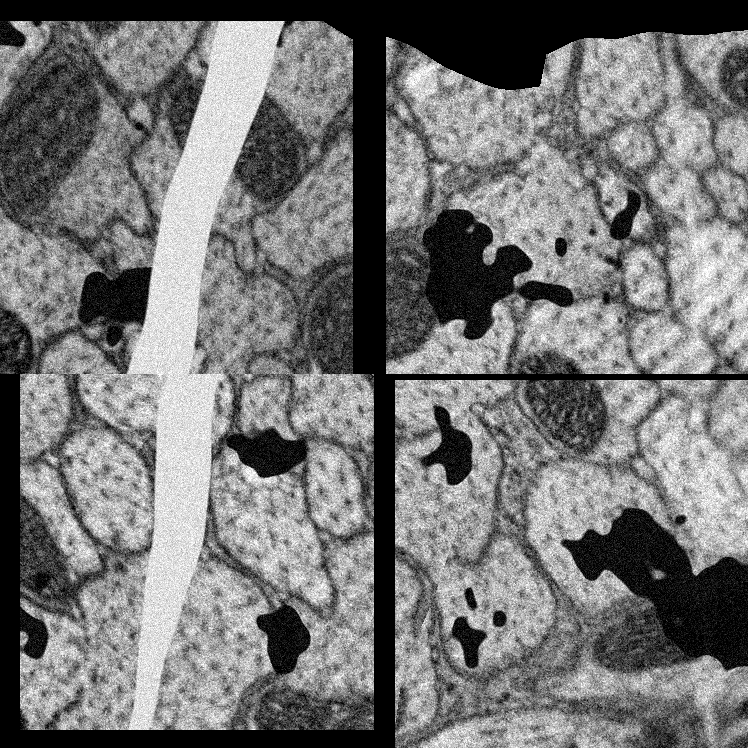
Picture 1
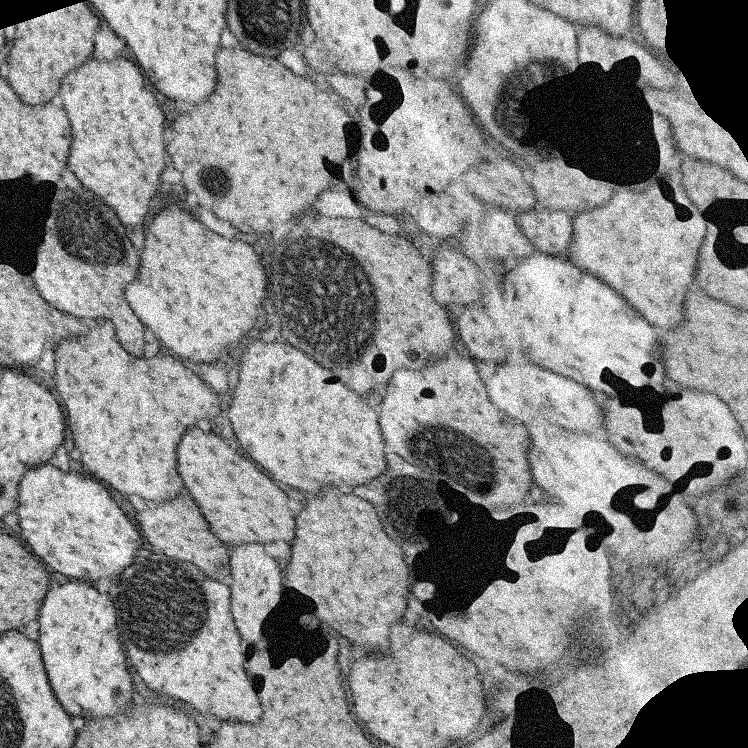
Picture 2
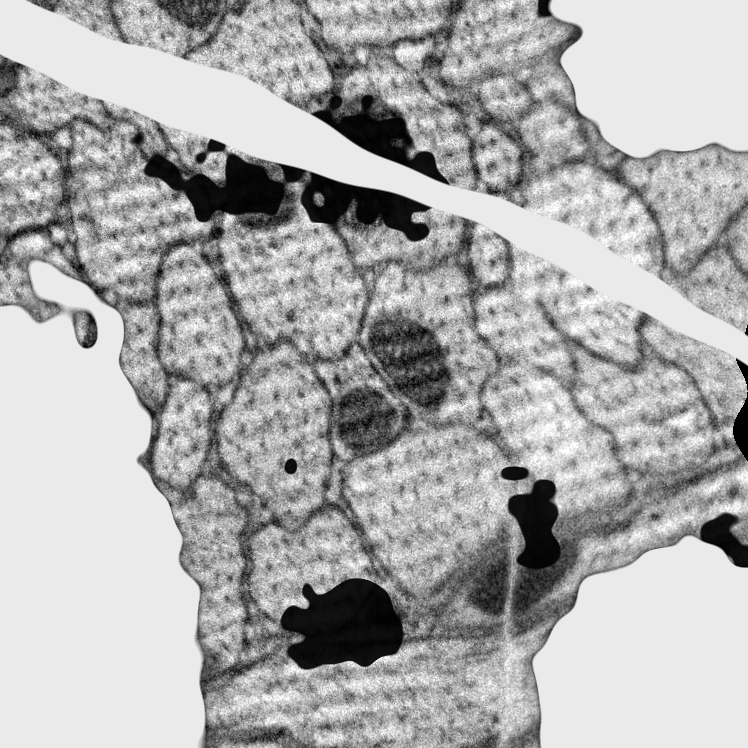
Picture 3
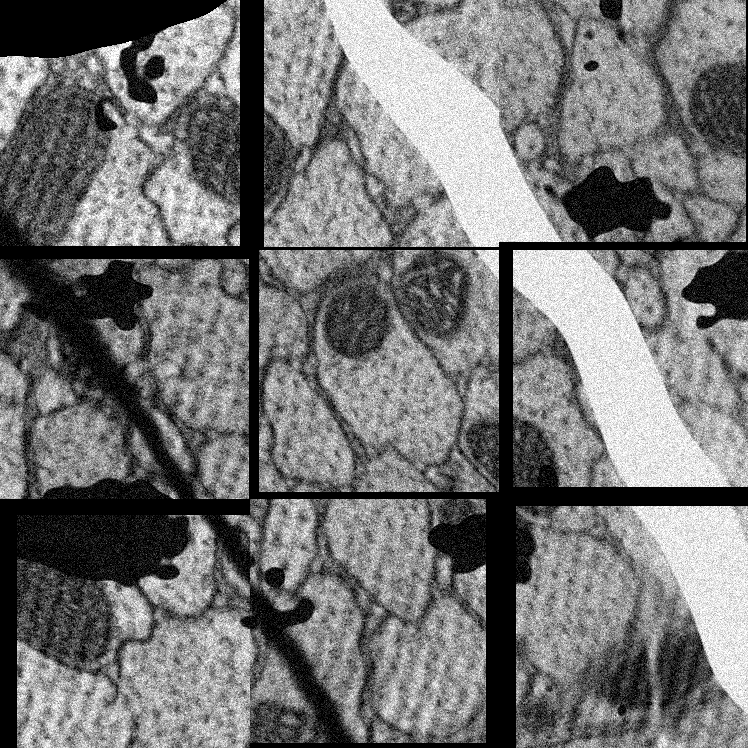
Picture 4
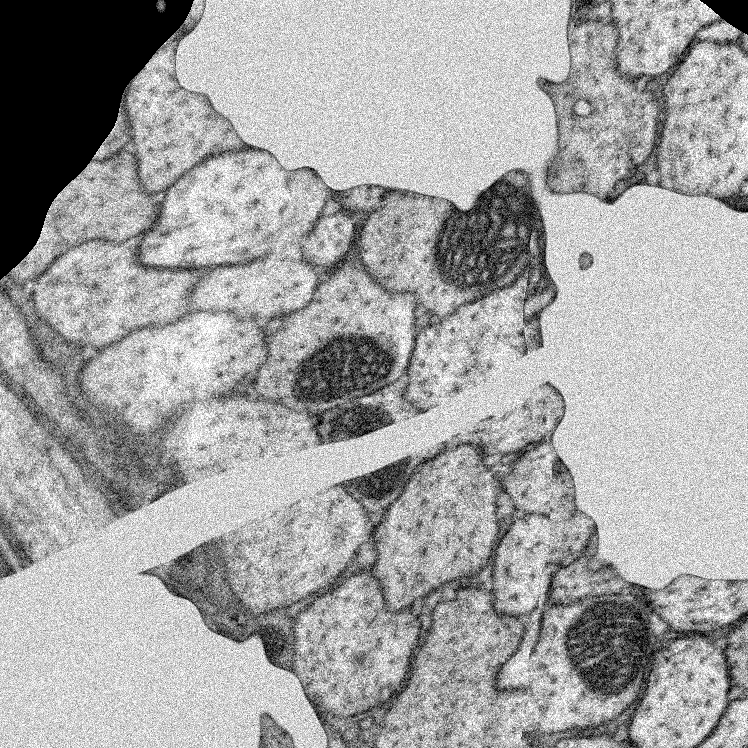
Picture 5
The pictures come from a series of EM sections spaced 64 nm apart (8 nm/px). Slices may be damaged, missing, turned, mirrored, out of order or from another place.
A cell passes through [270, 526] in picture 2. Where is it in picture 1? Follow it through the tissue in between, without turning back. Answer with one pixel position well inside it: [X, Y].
[330, 398]

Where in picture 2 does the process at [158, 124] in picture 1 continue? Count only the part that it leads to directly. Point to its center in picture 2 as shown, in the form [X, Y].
[81, 271]

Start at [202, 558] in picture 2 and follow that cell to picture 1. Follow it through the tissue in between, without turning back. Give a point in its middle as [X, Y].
[261, 414]

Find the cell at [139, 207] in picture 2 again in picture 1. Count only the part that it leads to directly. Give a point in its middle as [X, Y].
[312, 52]

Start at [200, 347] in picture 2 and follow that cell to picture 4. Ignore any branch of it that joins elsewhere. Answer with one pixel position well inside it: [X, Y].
[326, 221]

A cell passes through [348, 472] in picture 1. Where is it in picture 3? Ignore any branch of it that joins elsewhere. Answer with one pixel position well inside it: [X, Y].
[182, 444]

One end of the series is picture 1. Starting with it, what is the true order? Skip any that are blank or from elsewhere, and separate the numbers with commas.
1, 4, 3, 5, 2

